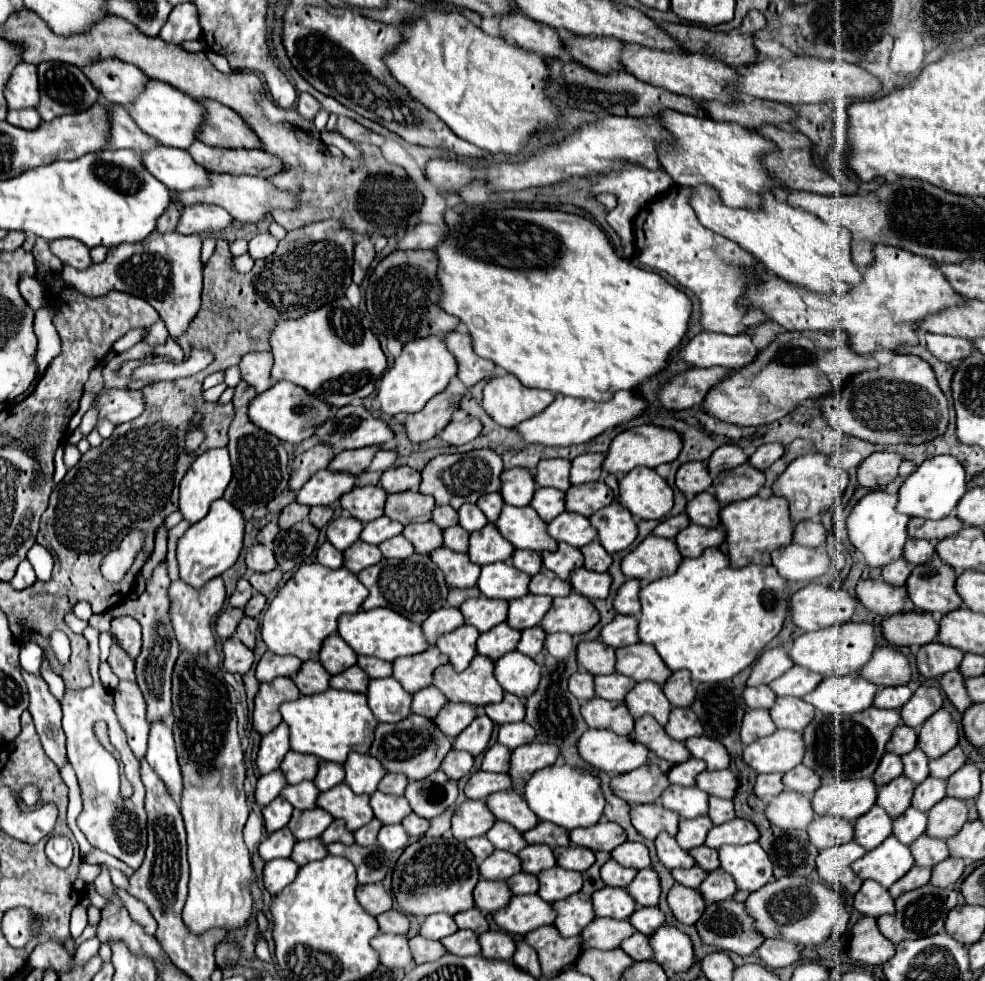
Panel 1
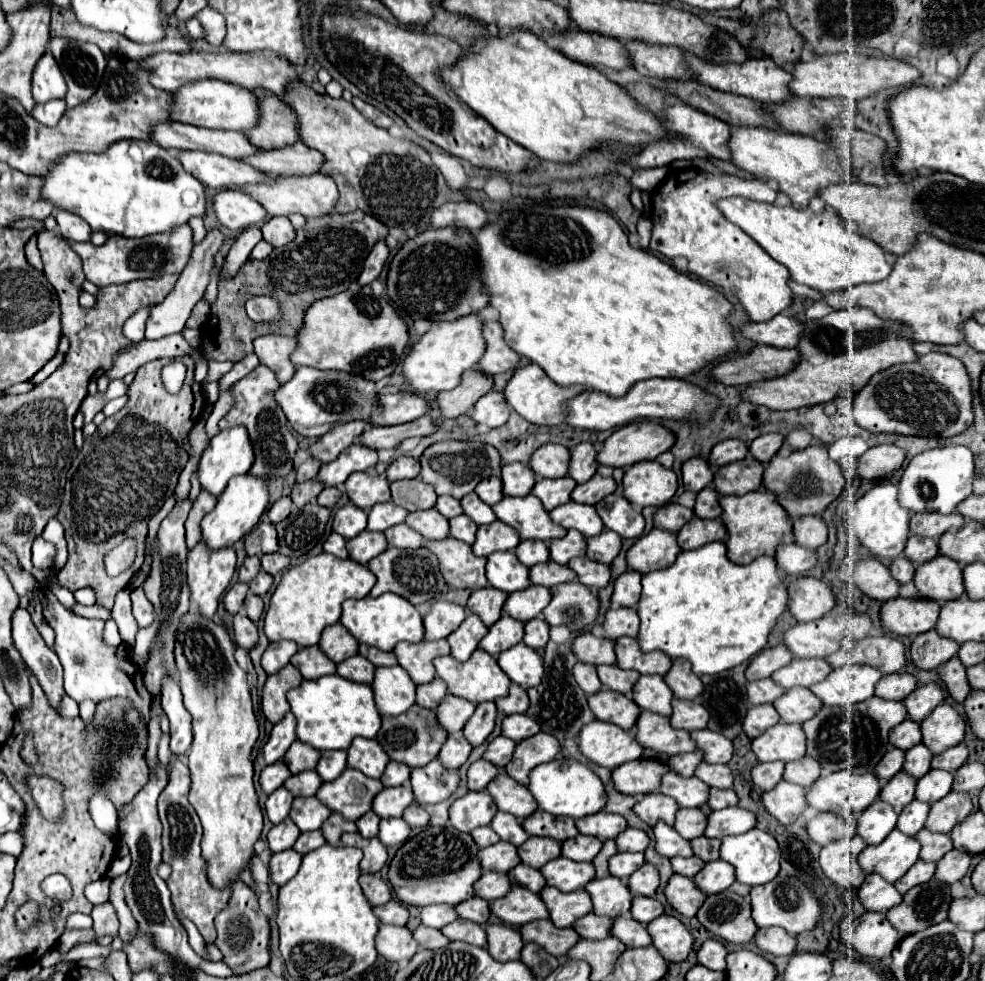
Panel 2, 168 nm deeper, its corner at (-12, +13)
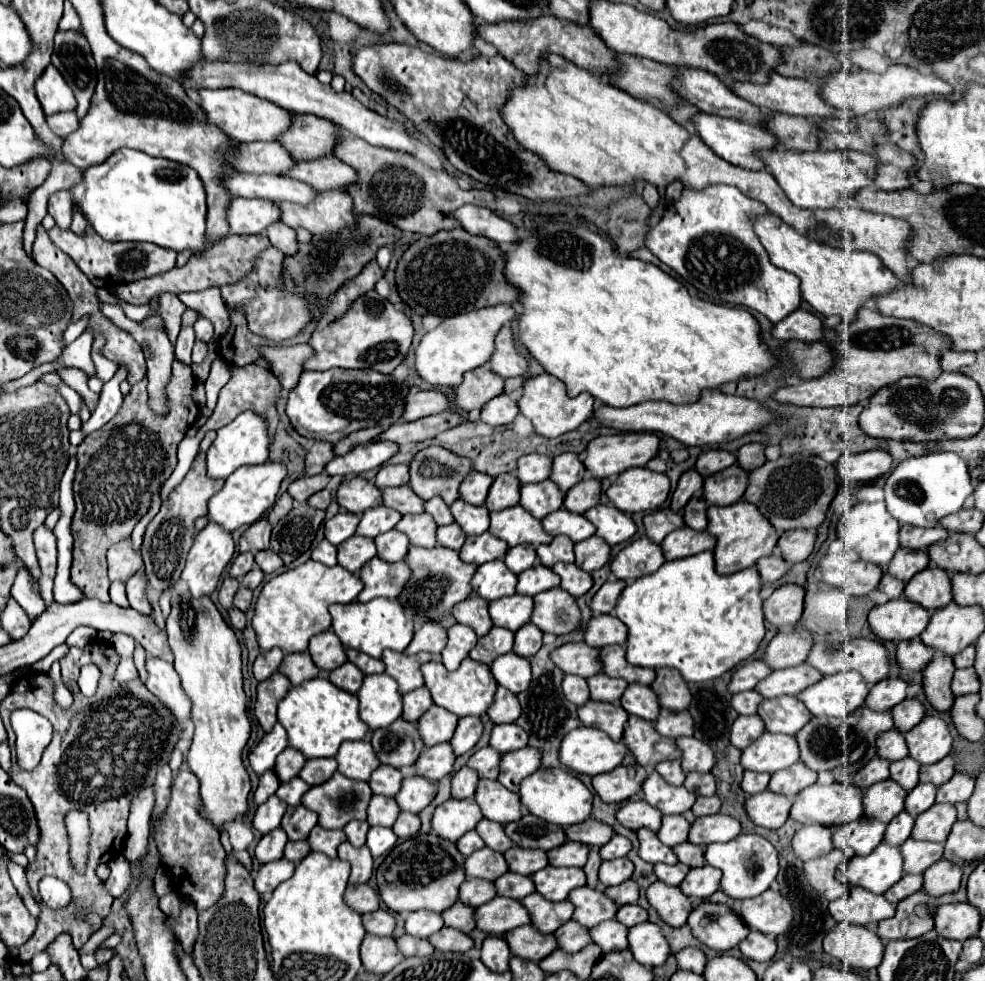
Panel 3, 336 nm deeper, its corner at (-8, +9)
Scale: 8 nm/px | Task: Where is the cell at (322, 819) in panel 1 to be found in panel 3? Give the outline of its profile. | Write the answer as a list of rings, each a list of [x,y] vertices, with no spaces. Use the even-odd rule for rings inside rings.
[[[288,806],[280,826],[288,834],[288,840],[306,840],[316,822],[316,812],[310,812],[304,806]]]

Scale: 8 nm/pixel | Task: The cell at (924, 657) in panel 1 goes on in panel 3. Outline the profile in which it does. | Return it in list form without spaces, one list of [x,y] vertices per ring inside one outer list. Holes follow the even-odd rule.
[[[920,638],[906,640],[896,646],[896,660],[904,670],[924,670],[926,664],[932,660],[932,656],[934,656],[934,650],[922,644]]]

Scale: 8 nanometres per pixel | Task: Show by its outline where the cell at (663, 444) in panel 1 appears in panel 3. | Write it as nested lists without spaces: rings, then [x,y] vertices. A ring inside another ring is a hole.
[[[624,432],[598,436],[588,442],[584,466],[602,480],[634,466],[646,466],[658,454],[658,436],[652,432]]]

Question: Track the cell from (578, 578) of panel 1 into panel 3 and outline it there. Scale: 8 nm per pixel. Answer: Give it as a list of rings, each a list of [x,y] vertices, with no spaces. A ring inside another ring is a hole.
[[[556,564],[552,568],[560,576],[560,588],[564,588],[574,598],[584,596],[592,588],[592,576],[584,570],[580,570],[576,564]]]

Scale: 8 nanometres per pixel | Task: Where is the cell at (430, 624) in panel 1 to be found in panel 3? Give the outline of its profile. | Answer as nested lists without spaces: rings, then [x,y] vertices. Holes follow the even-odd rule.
[[[426,622],[412,638],[412,642],[408,644],[408,648],[404,650],[404,654],[418,654],[418,652],[430,652],[436,658],[440,656],[440,652],[446,646],[446,628],[438,622]]]

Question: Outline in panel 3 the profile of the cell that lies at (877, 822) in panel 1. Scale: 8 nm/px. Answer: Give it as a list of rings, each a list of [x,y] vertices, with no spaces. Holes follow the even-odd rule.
[[[860,818],[856,822],[844,824],[834,830],[834,846],[842,850],[852,850],[856,856],[870,854],[884,838],[886,824],[872,820],[872,818]]]

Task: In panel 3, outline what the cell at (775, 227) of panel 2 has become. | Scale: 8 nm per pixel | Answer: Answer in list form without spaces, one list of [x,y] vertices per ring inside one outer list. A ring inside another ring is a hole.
[[[766,214],[754,220],[754,232],[766,248],[770,262],[782,270],[788,270],[800,278],[802,298],[822,316],[838,316],[844,322],[854,322],[858,310],[872,298],[898,288],[898,278],[884,268],[880,258],[870,252],[846,254],[840,248],[812,242],[794,228],[784,224],[778,216]]]

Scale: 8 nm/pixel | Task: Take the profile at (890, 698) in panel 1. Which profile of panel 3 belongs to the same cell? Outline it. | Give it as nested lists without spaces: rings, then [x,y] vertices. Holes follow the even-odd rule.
[[[884,678],[870,688],[864,704],[870,710],[890,710],[906,698],[906,686],[902,678]]]

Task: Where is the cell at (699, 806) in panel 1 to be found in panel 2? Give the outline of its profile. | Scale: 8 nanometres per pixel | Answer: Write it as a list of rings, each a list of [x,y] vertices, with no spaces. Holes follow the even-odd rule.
[[[672,770],[662,778],[662,786],[660,786],[660,792],[666,796],[672,796],[680,804],[680,808],[696,808],[706,804],[708,790],[710,786],[700,782],[696,776],[680,778],[680,774]]]

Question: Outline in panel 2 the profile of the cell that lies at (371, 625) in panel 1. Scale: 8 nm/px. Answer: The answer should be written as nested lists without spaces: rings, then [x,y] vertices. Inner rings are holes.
[[[382,594],[378,598],[366,596],[362,600],[346,600],[342,604],[340,622],[350,630],[350,634],[364,644],[376,646],[380,650],[394,650],[396,642],[420,642],[424,640],[424,624],[420,612],[398,594]]]

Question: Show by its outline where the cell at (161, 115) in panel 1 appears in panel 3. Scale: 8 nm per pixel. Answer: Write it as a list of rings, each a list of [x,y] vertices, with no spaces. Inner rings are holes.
[[[218,88],[218,90],[200,90],[198,92],[202,102],[200,106],[206,110],[208,122],[220,126],[232,140],[236,142],[256,142],[256,140],[278,140],[292,122],[292,112],[276,106],[274,102],[268,102],[264,98],[258,98],[254,94],[248,94],[240,88]]]

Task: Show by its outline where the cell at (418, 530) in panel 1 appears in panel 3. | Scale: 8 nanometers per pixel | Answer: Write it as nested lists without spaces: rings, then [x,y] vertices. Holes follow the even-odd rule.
[[[428,512],[402,516],[402,520],[396,524],[396,530],[404,532],[414,546],[422,548],[434,548],[436,546],[436,522]]]

